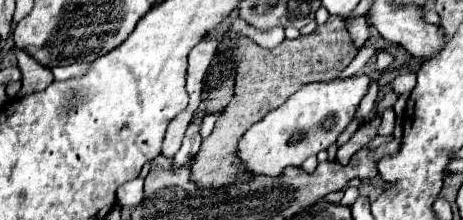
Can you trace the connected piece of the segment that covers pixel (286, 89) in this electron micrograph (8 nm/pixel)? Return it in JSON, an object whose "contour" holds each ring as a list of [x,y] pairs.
{"contour":[[[329,16],[325,24],[317,26],[315,32],[299,36],[297,40],[283,40],[275,50],[261,48],[247,36],[225,34],[219,52],[237,58],[235,96],[219,116],[213,132],[201,142],[199,152],[193,156],[193,162],[189,164],[193,184],[209,190],[233,186],[237,178],[249,176],[249,170],[245,170],[245,164],[239,160],[237,142],[251,124],[259,122],[267,112],[281,106],[303,84],[335,80],[357,56],[357,48],[345,28],[343,18],[333,16]]]}

